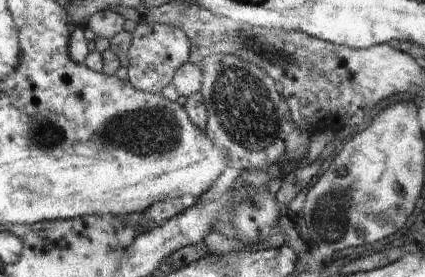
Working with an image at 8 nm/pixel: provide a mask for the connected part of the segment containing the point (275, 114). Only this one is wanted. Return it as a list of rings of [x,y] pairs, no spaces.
[[[223,52],[203,57],[198,66],[202,72],[200,92],[208,114],[204,132],[215,144],[228,150],[233,159],[233,168],[239,171],[261,169],[263,165],[285,164],[291,160],[299,160],[303,158],[303,154],[307,154],[312,134],[295,126],[290,115],[290,105],[275,90],[277,83],[271,80],[268,72],[248,60],[241,60],[241,57],[235,58]]]

